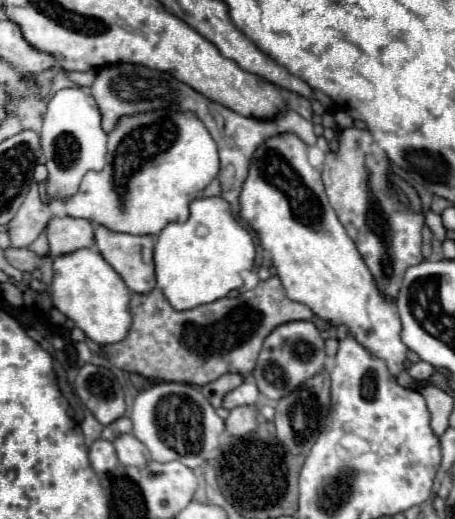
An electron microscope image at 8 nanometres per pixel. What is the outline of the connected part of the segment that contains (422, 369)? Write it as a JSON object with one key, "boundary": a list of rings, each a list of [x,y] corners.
{"boundary":[[[417,362],[417,364],[411,364],[411,368],[407,370],[415,380],[429,380],[431,374],[433,374],[433,366],[427,364],[427,362]]]}

